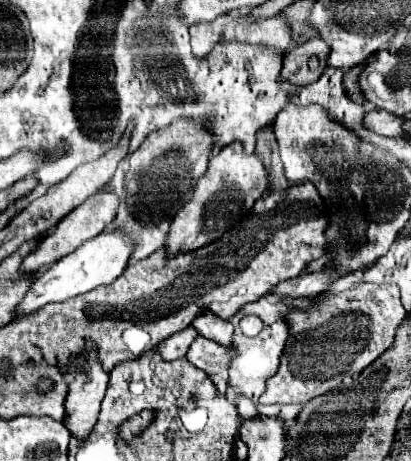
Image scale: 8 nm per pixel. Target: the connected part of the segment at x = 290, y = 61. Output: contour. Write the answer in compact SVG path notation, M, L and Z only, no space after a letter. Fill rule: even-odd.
M319 37L293 47L283 57L283 69L279 79L293 85L315 83L327 65L327 51L327 43Z

